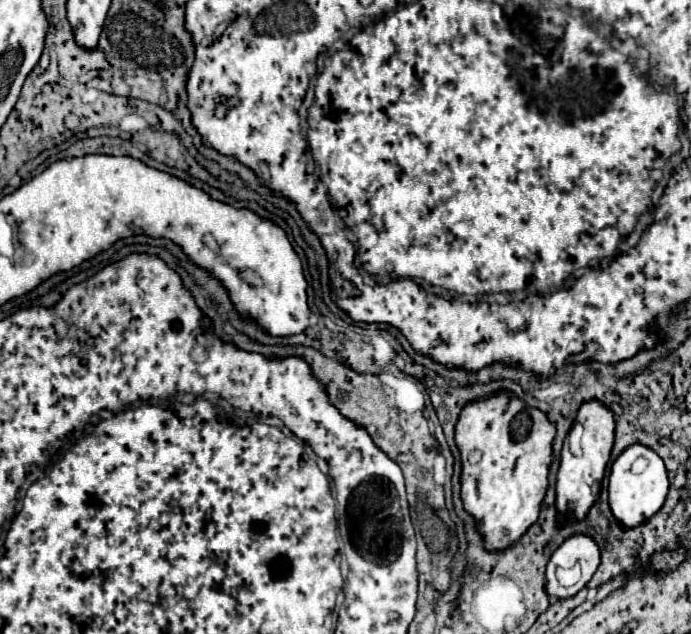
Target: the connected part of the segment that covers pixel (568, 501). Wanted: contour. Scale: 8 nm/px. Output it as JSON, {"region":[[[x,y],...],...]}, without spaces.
{"region":[[[600,400],[584,402],[576,414],[576,420],[584,426],[584,436],[582,436],[584,454],[574,456],[568,450],[568,440],[564,440],[558,482],[556,482],[556,506],[560,506],[560,510],[570,510],[572,518],[584,518],[588,508],[594,504],[596,488],[600,486],[600,482],[604,478],[604,470],[610,460],[610,452],[612,452],[612,444],[614,444],[614,426],[616,424],[614,424],[612,410]]]}

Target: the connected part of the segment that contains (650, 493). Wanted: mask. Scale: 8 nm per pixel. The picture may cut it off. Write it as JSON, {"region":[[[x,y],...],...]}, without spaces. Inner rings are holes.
{"region":[[[642,444],[628,446],[612,464],[610,478],[608,478],[608,494],[610,494],[612,514],[624,528],[634,528],[640,522],[648,520],[652,514],[656,514],[656,510],[662,508],[668,494],[668,476],[666,476],[662,458],[648,446],[642,446]],[[638,458],[646,460],[646,468],[632,470]]]}

